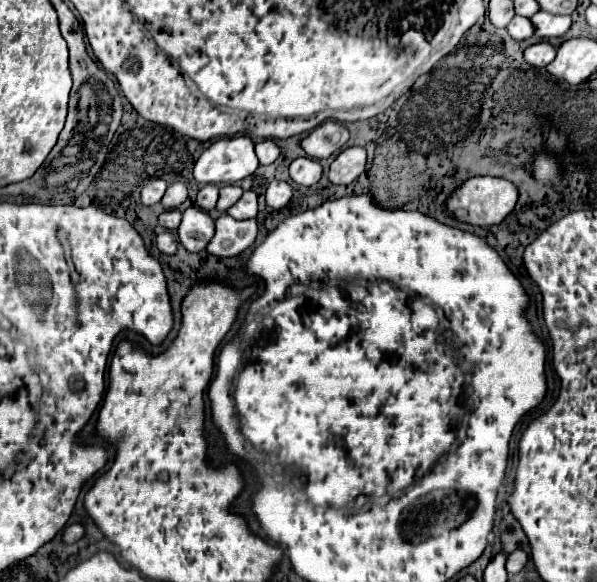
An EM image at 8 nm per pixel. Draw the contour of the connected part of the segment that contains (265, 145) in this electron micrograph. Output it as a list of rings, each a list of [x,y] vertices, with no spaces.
[[[266,139],[266,141],[256,143],[256,155],[258,155],[260,165],[270,165],[270,163],[274,163],[274,161],[278,159],[280,149],[276,147],[276,143],[274,143],[274,141]]]

